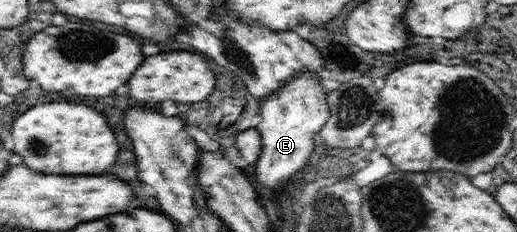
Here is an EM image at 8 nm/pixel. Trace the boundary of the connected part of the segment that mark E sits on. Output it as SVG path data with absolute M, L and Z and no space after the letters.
M307 71L297 73L283 88L273 91L262 100L259 120L254 122L263 143L255 163L260 184L275 188L275 184L283 184L289 176L301 174L318 141L319 131L330 117L326 95L317 73Z

